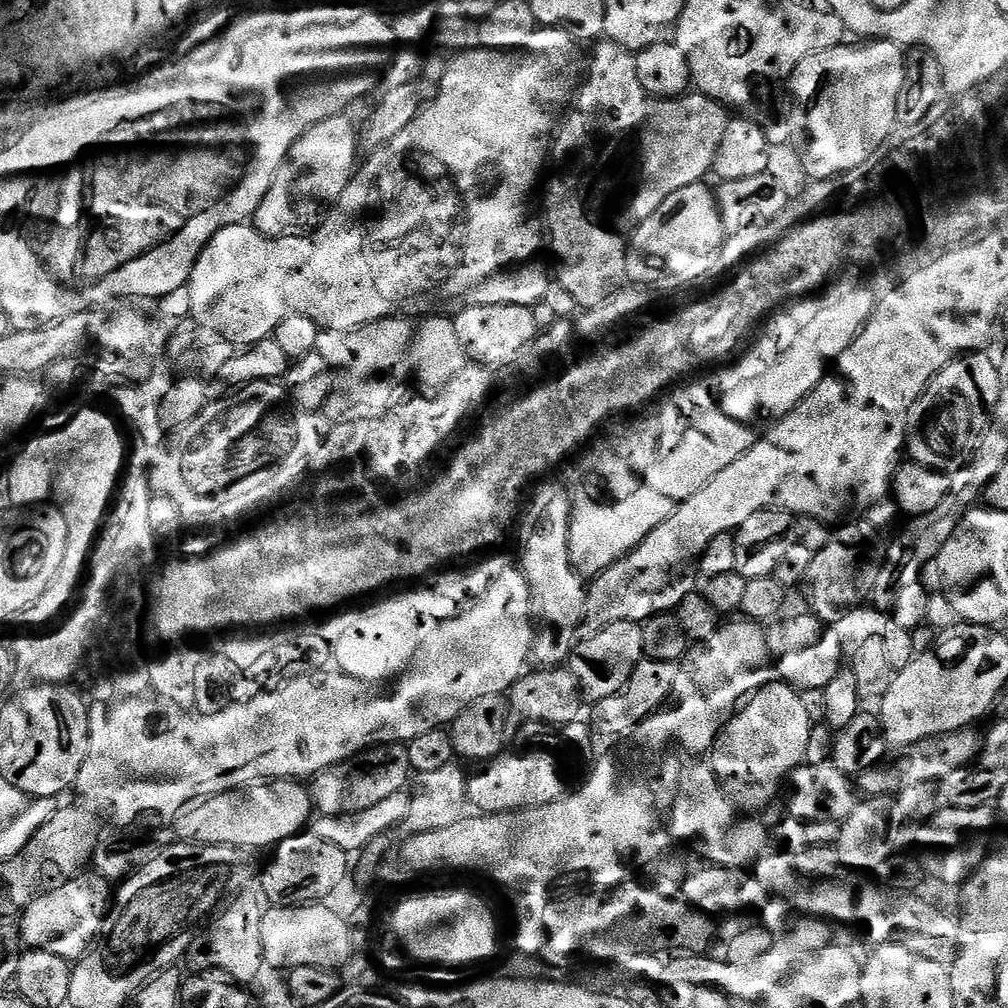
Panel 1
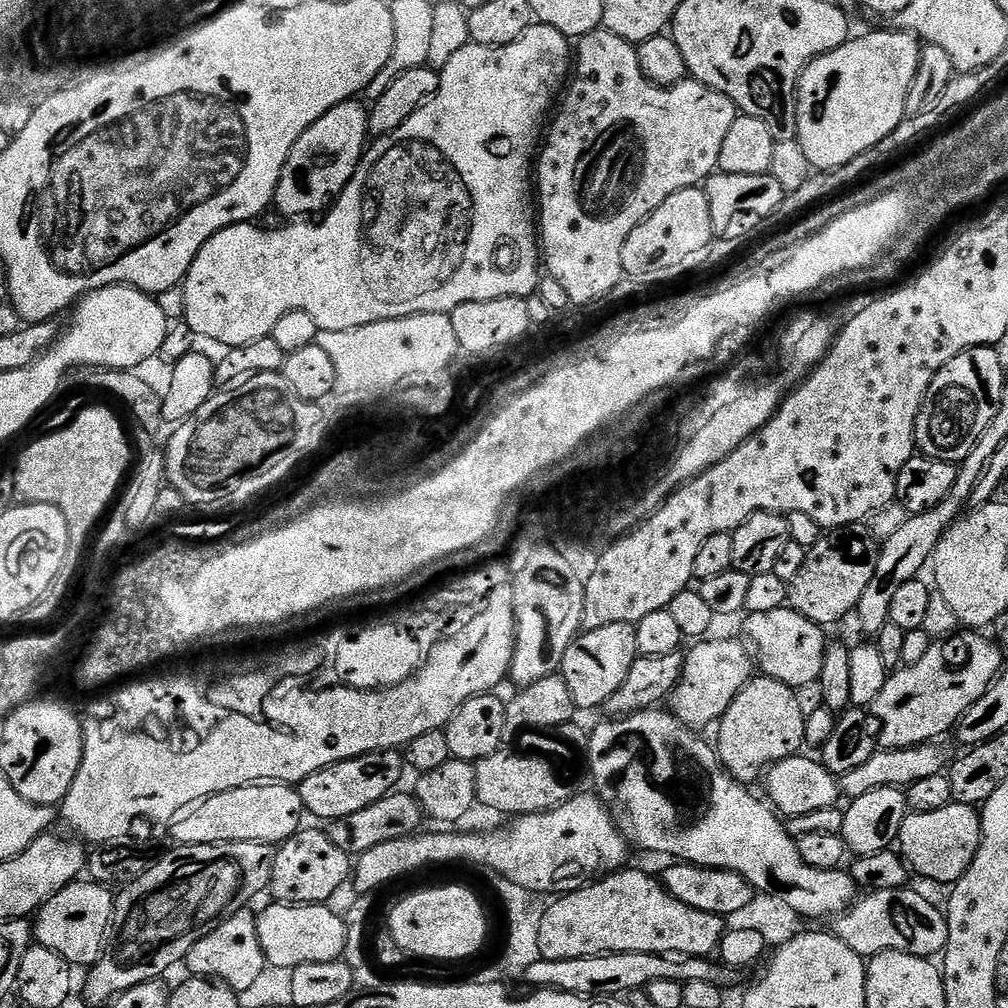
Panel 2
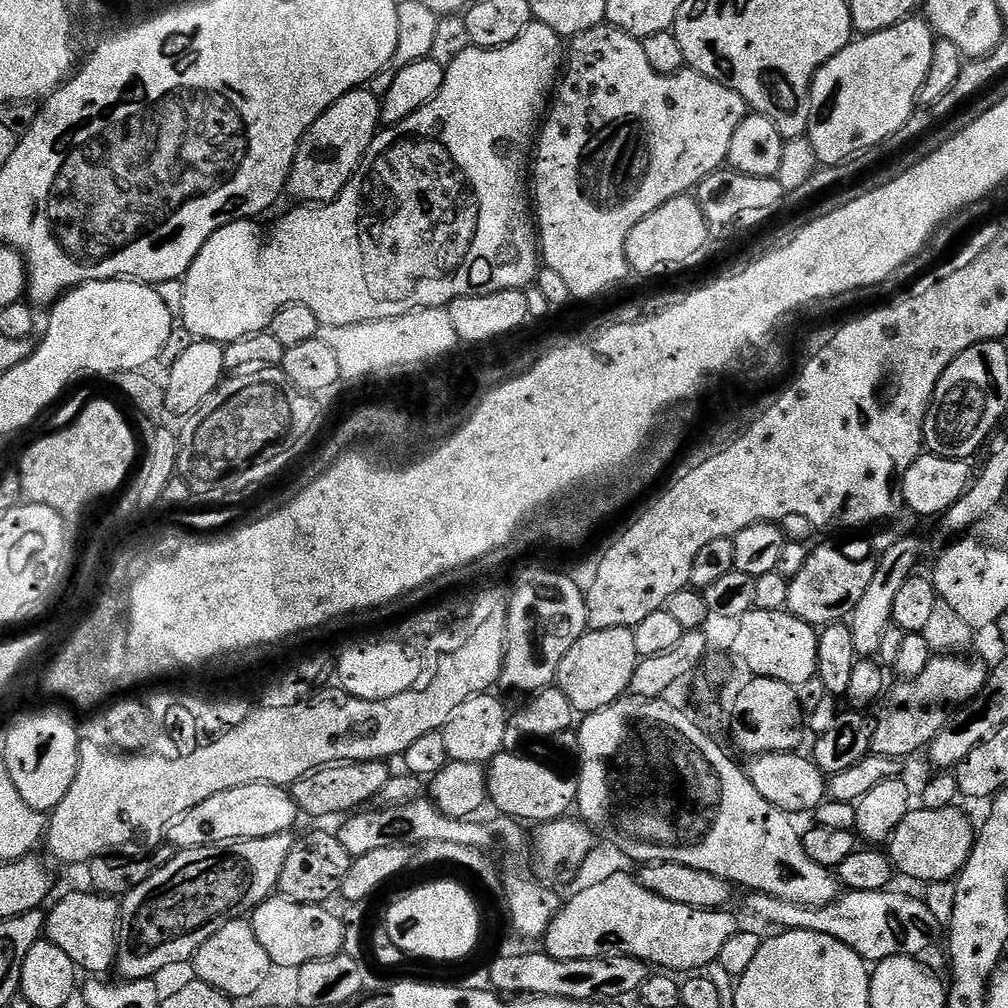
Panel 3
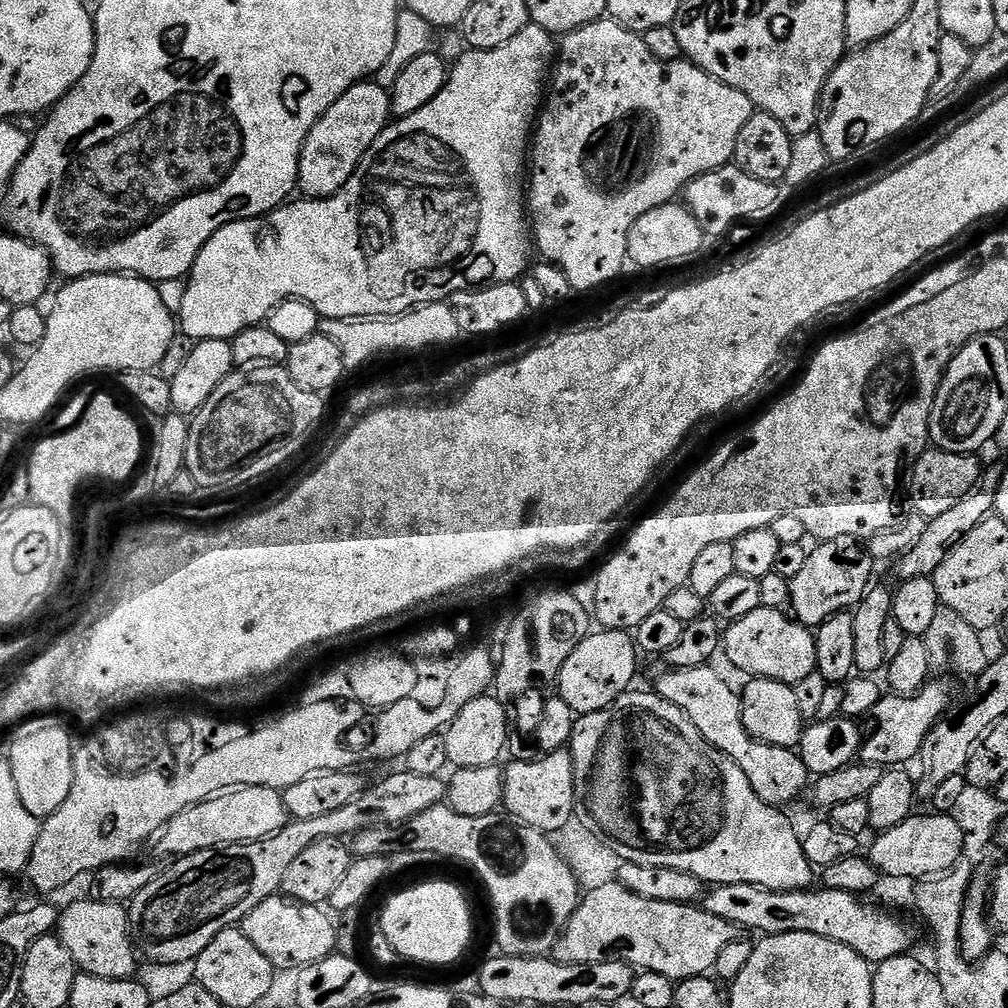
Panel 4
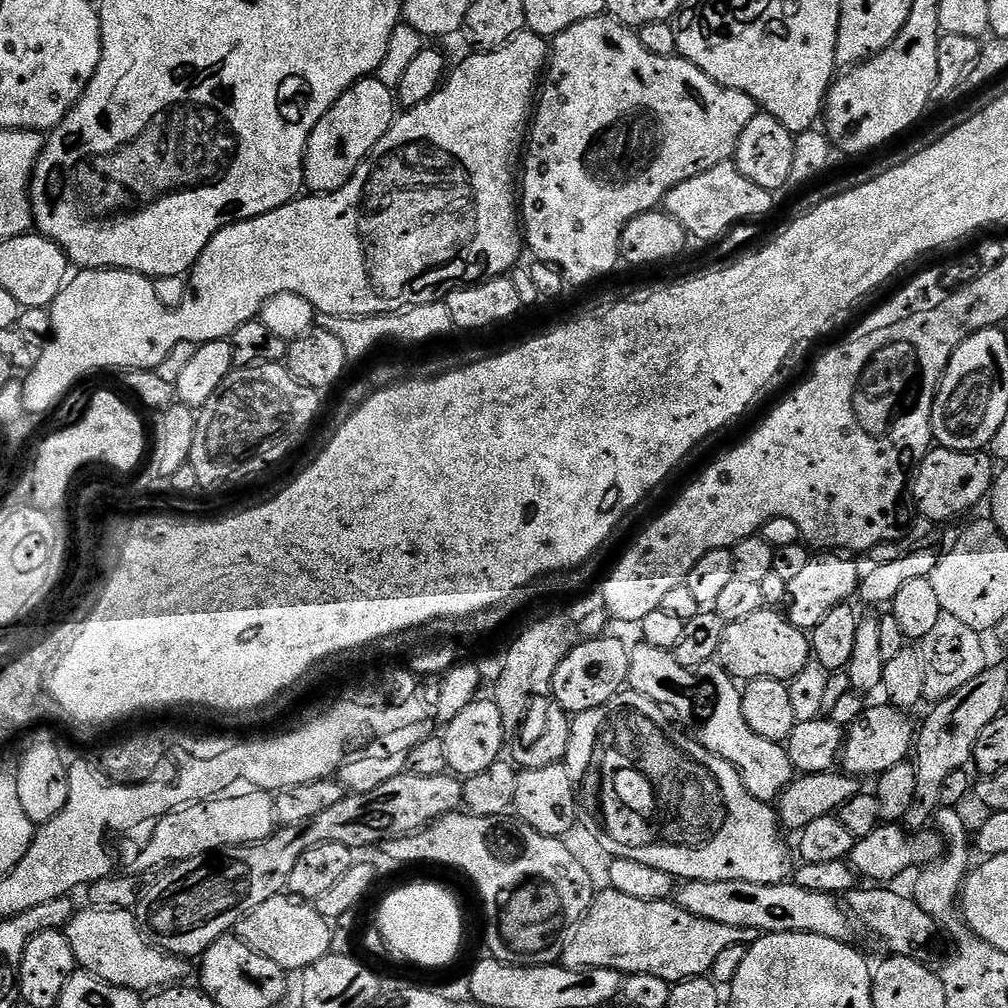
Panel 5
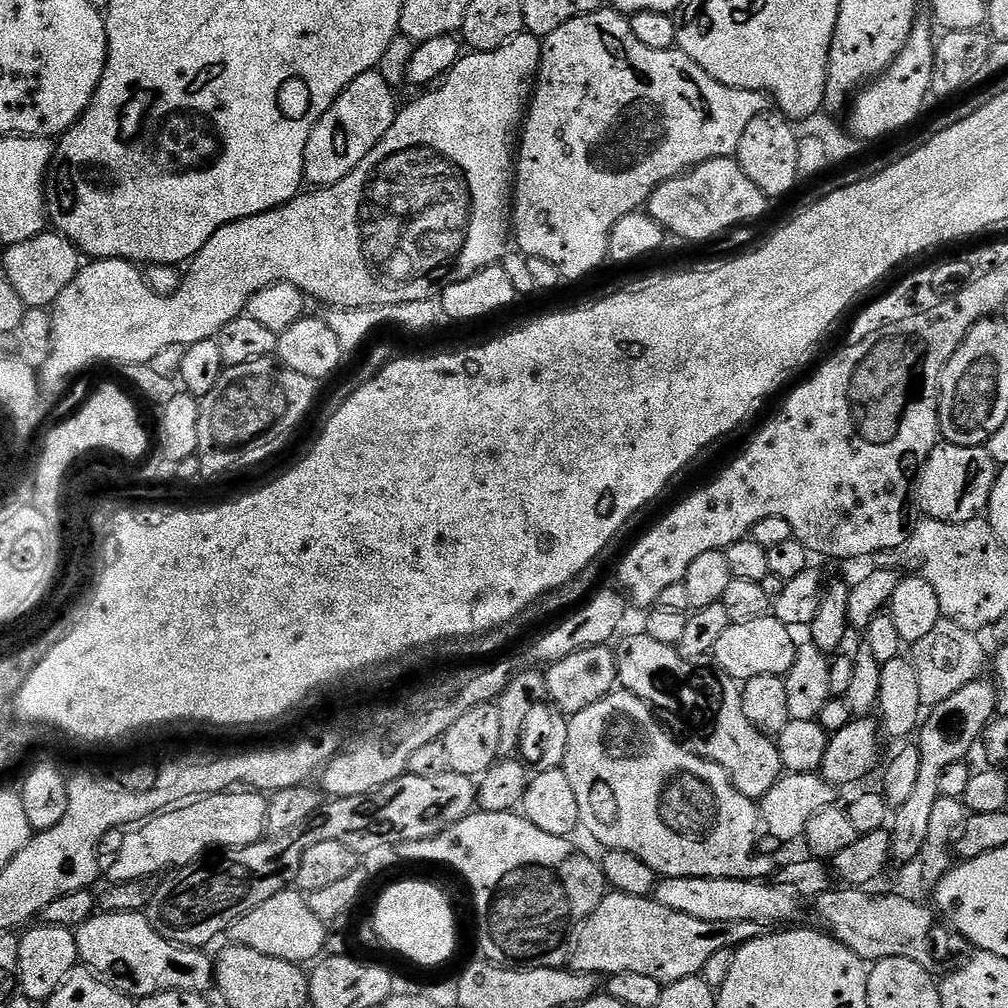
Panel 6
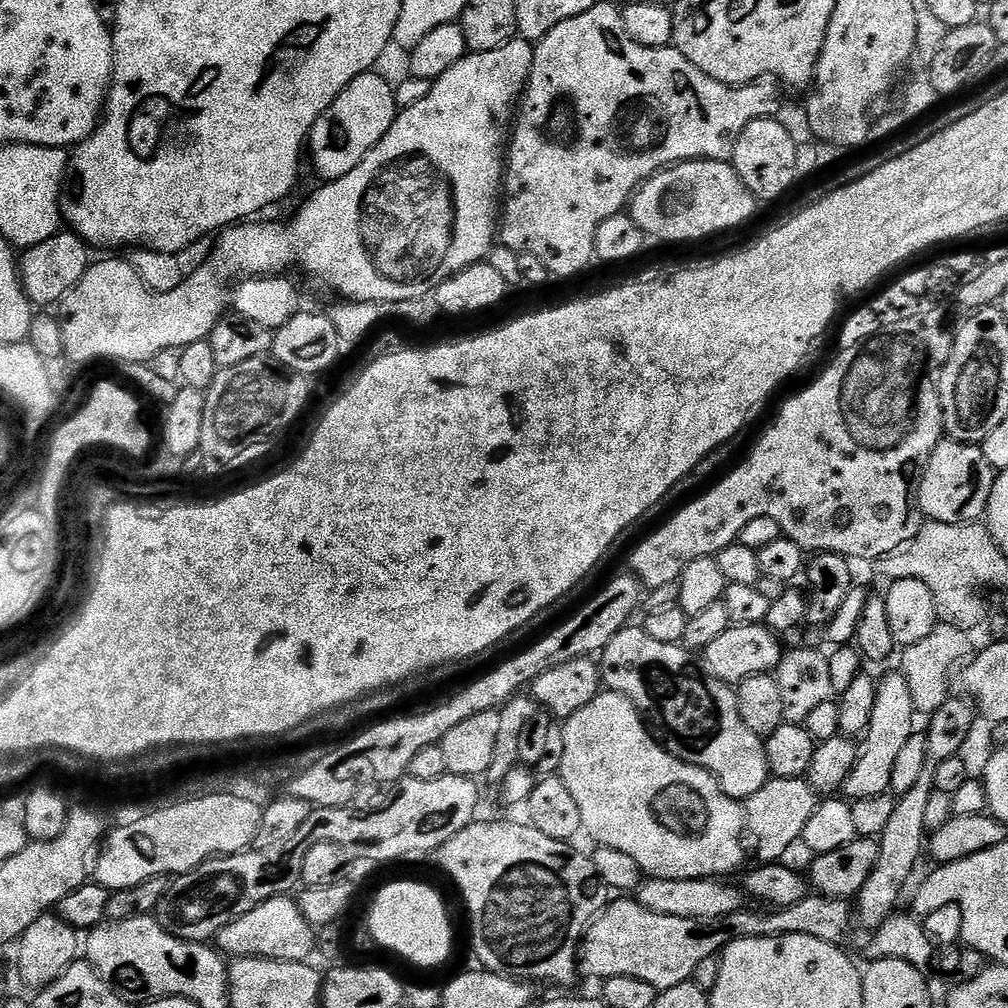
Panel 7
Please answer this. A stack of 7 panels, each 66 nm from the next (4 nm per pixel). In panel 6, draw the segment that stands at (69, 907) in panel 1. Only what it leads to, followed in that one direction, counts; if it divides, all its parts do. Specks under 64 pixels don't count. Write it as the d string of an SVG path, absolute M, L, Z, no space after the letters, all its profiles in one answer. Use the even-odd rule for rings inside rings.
M143 911L137 912L103 912L99 914L93 914L90 919L84 924L81 924L79 928L75 929L76 941L78 942L78 954L80 955L80 964L83 965L87 971L97 975L101 980L105 980L112 988L116 988L122 994L131 996L133 998L139 998L141 996L153 996L159 992L199 992L201 994L207 993L214 984L214 960L210 955L207 956L207 951L199 948L184 948L180 944L170 942L166 938L162 938L162 934L158 934L150 926L147 915Z

